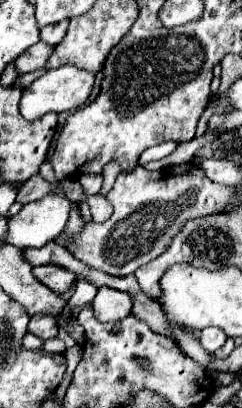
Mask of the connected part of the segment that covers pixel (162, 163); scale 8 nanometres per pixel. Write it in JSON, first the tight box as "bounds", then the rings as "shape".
{"bounds":[144,133,218,171],"shape":[[[206,133],[206,135],[202,135],[202,137],[196,137],[196,139],[192,139],[192,141],[188,141],[188,143],[182,143],[182,145],[178,145],[176,147],[176,151],[174,153],[170,153],[168,157],[164,157],[164,159],[160,159],[160,161],[152,161],[152,163],[148,163],[148,165],[144,165],[147,170],[157,171],[162,169],[162,167],[168,167],[168,165],[180,165],[180,163],[190,163],[192,159],[194,159],[194,153],[196,153],[196,149],[200,149],[200,147],[204,147],[204,145],[208,145],[212,139],[216,139],[218,135],[214,133]]]}

